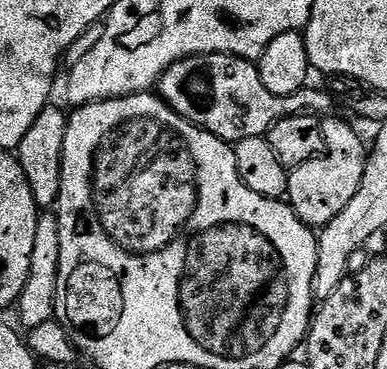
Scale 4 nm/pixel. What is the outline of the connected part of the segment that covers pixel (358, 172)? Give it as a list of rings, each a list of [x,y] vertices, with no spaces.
[[[326,118],[322,120],[322,129],[324,130],[324,146],[325,152],[321,156],[317,156],[315,160],[304,162],[298,168],[293,169],[289,173],[290,181],[286,187],[288,193],[288,203],[293,208],[294,213],[299,216],[303,224],[315,229],[321,230],[332,222],[332,218],[336,218],[336,214],[340,214],[344,210],[344,206],[348,206],[348,202],[352,202],[352,198],[356,198],[356,190],[360,190],[360,182],[364,178],[364,170],[366,169],[366,158],[368,155],[368,144],[358,137],[358,132],[349,124],[351,121],[346,120],[330,120],[334,118]]]

